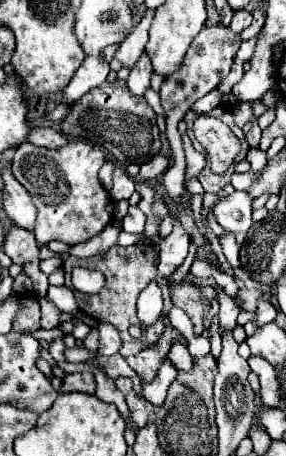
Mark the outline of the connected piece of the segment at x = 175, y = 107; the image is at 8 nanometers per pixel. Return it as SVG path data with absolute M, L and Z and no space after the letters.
M214 25L214 27L204 27L194 41L190 43L184 61L180 63L178 71L168 75L160 87L160 101L162 109L166 115L166 135L170 141L170 151L172 151L172 165L170 169L162 175L162 185L170 197L172 203L176 203L182 193L184 193L184 173L186 173L186 161L184 161L184 149L182 149L182 137L176 129L178 121L188 113L192 103L206 93L210 93L228 73L232 67L232 61L236 57L236 51L240 49L240 35L230 31L224 25Z

